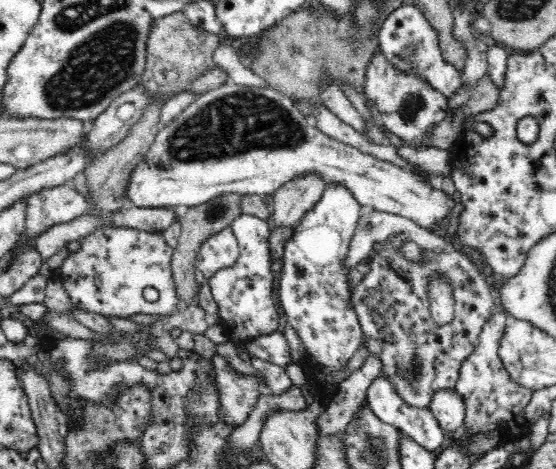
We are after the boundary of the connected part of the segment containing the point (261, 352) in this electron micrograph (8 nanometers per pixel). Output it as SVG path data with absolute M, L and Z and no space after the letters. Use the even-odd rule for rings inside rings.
M282 331L255 338L247 344L247 348L252 357L262 358L278 366L287 367L292 363L290 345Z

